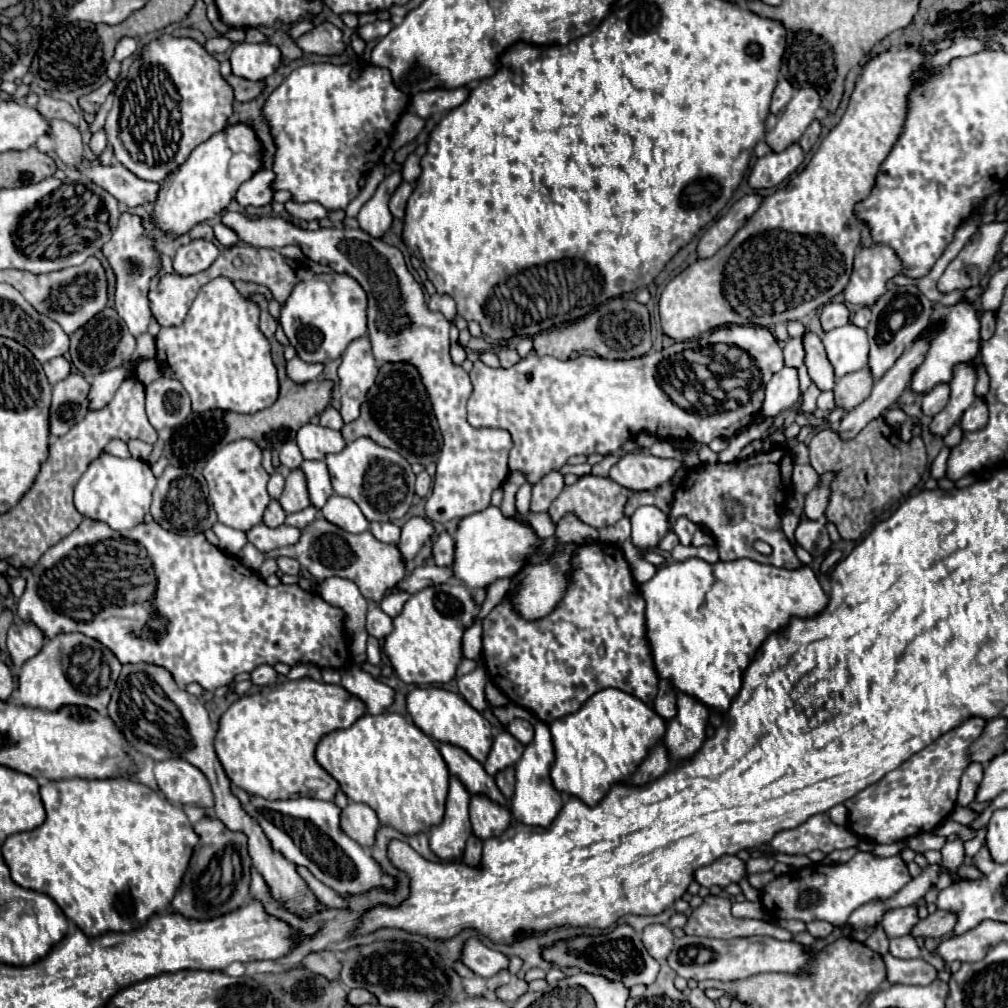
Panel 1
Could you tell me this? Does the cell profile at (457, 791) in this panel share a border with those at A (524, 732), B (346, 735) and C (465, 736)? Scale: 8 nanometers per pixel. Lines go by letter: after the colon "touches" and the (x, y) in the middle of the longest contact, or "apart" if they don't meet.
A: apart
B: touches (444, 806)
C: apart

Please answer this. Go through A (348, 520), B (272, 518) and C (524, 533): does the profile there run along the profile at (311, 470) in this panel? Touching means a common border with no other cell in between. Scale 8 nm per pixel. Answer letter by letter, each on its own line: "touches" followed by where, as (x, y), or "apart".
A: touches (326, 501)
B: apart
C: apart

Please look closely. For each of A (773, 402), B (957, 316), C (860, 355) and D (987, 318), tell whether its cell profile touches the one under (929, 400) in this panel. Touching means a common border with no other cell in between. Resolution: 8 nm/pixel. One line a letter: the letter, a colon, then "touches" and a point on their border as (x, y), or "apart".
A: apart
B: touches (933, 387)
C: apart
D: apart

